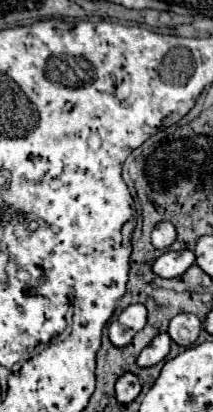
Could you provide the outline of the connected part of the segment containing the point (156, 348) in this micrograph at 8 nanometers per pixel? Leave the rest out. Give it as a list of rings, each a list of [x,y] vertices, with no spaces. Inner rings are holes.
[[[167,333],[157,335],[137,357],[137,365],[139,367],[151,367],[155,363],[159,363],[161,359],[165,359],[169,355],[169,345],[171,345],[171,337]]]

